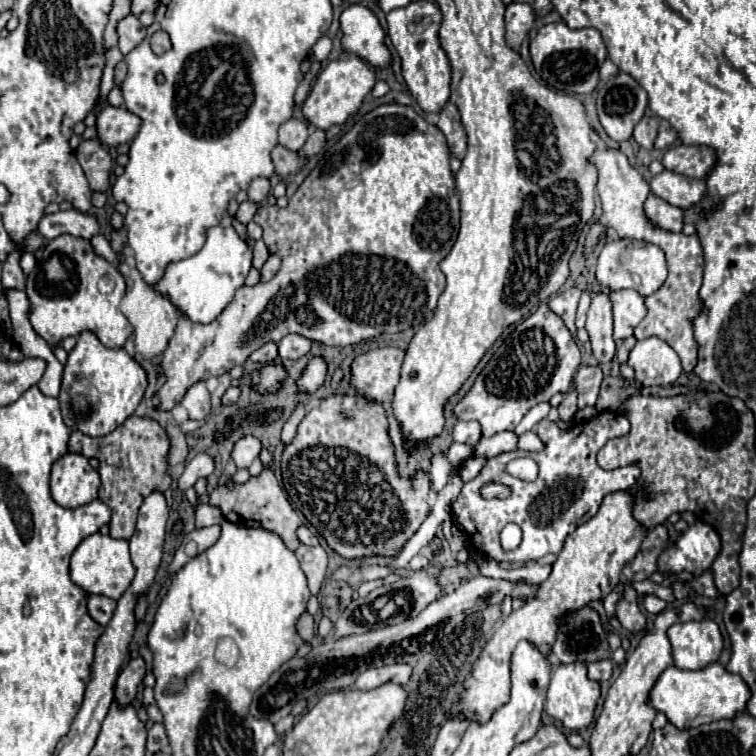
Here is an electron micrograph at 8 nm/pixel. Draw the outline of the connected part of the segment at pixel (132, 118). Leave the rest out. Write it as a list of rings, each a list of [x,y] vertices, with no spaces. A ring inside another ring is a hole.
[[[106,104],[98,112],[98,120],[96,120],[98,138],[102,140],[104,146],[126,144],[126,142],[132,142],[140,124],[142,124],[142,120],[134,112],[122,108],[122,106],[116,108],[116,106]]]

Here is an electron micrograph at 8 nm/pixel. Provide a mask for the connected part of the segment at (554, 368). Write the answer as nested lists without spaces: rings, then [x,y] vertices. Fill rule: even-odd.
[[[540,302],[538,310],[520,322],[492,354],[472,388],[454,406],[454,414],[458,420],[478,420],[484,436],[514,430],[532,406],[548,402],[558,392],[566,394],[572,390],[572,380],[578,366],[580,350],[574,336],[564,326],[562,318],[554,314],[546,302]]]

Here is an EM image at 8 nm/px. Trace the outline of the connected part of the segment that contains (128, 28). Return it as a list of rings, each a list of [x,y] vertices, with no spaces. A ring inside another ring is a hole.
[[[128,14],[126,18],[118,20],[116,32],[118,32],[118,48],[122,54],[128,54],[146,36],[146,28],[140,24],[140,20],[134,14]]]

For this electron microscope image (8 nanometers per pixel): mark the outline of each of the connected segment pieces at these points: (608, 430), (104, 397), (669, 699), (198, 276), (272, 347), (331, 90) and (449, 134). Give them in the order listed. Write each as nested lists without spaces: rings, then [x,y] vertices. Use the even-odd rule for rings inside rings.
[[[600,412],[590,422],[576,424],[568,430],[560,430],[554,422],[542,420],[540,426],[536,426],[536,434],[540,434],[546,448],[542,452],[504,452],[494,458],[488,458],[480,474],[466,482],[456,504],[454,504],[454,516],[456,522],[464,528],[464,534],[468,536],[472,552],[478,552],[480,556],[494,558],[496,562],[512,562],[512,564],[524,564],[530,560],[540,560],[546,554],[558,554],[564,546],[566,536],[574,530],[574,522],[578,522],[586,512],[588,516],[596,514],[600,508],[600,502],[606,494],[618,492],[618,490],[630,490],[636,486],[640,478],[640,468],[637,464],[631,464],[619,470],[602,470],[596,464],[598,450],[610,440],[620,438],[630,432],[630,422],[622,412]],[[530,456],[536,460],[540,472],[534,482],[522,482],[518,478],[512,478],[504,472],[504,466],[512,458]],[[486,484],[504,484],[510,488],[508,498],[482,498],[480,488]],[[508,522],[514,522],[522,528],[522,542],[516,550],[502,550],[500,546],[500,532],[502,526]]]
[[[86,330],[76,338],[76,346],[64,364],[62,388],[58,394],[64,422],[72,430],[80,430],[88,436],[106,436],[132,416],[146,386],[146,372],[124,348],[106,348],[94,332]]]
[[[718,662],[706,666],[704,670],[680,670],[676,666],[668,666],[650,694],[650,706],[664,712],[668,722],[672,722],[676,728],[688,730],[712,720],[734,718],[746,710],[750,696],[752,694],[746,682],[738,674],[730,674]]]
[[[214,226],[208,230],[208,238],[198,254],[172,262],[166,268],[164,278],[154,286],[156,292],[168,296],[176,308],[180,308],[192,322],[212,322],[234,298],[234,292],[244,284],[248,270],[252,268],[252,250],[236,234],[234,228]]]
[[[268,342],[268,344],[260,346],[256,352],[252,352],[250,360],[256,364],[270,364],[270,362],[278,360],[278,346],[274,342]]]
[[[344,56],[344,58],[332,60],[316,76],[310,94],[302,104],[302,114],[314,128],[320,128],[320,130],[328,130],[336,124],[344,124],[344,120],[360,108],[364,96],[372,90],[374,84],[376,84],[376,74],[362,58]]]
[[[446,102],[446,106],[440,112],[440,120],[438,120],[438,128],[444,132],[450,154],[458,160],[464,158],[466,154],[466,132],[464,126],[460,122],[460,114],[458,108],[452,102]]]

